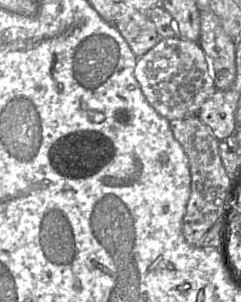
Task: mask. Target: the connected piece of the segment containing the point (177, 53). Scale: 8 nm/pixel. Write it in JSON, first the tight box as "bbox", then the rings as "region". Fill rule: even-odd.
{"bbox":[135,36,217,121],"region":[[[179,36],[161,38],[153,49],[138,58],[135,77],[148,103],[168,121],[198,116],[203,103],[217,90],[210,61],[199,42]]]}

